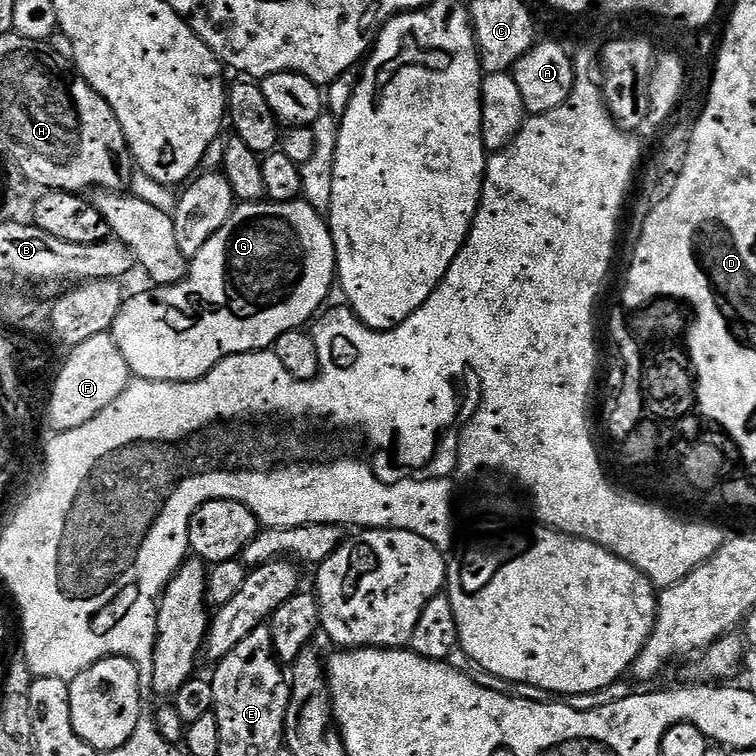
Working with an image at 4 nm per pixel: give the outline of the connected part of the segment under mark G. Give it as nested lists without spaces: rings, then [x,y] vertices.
[[[302,198],[274,204],[271,202],[240,202],[235,205],[232,213],[226,220],[226,224],[213,234],[195,257],[190,260],[187,279],[179,281],[174,285],[164,287],[149,287],[149,292],[136,292],[123,301],[121,309],[118,310],[117,318],[112,324],[111,334],[114,342],[118,342],[118,350],[122,350],[122,358],[130,366],[133,377],[141,380],[157,380],[158,382],[190,382],[191,380],[201,380],[218,361],[225,356],[237,356],[247,352],[262,352],[271,349],[282,334],[286,334],[295,328],[304,328],[307,320],[311,321],[329,303],[328,295],[337,283],[336,275],[336,251],[332,241],[332,231],[328,228],[327,219],[314,210]]]

